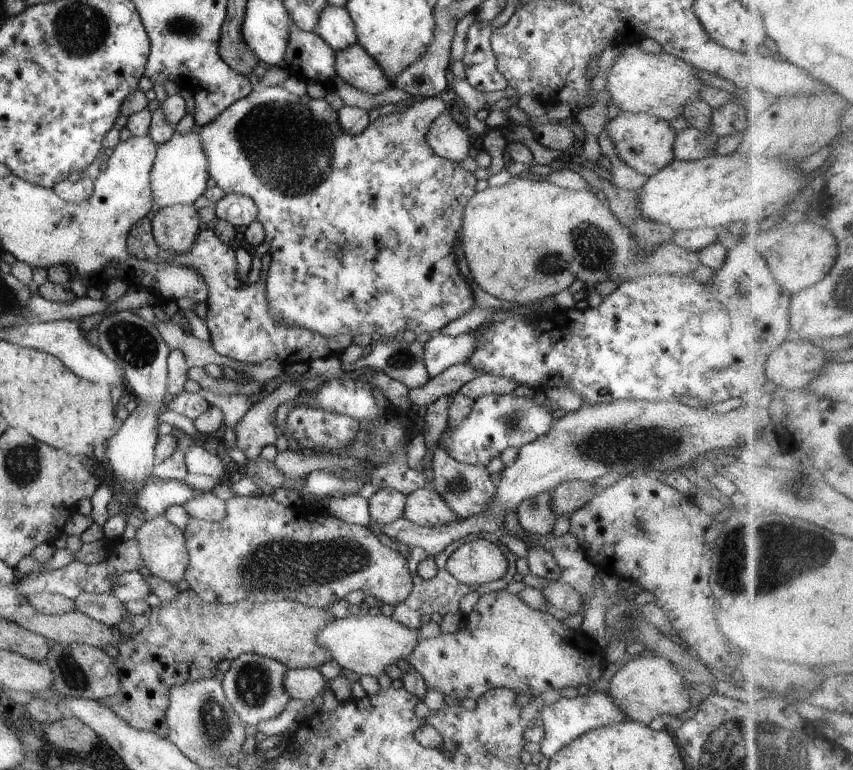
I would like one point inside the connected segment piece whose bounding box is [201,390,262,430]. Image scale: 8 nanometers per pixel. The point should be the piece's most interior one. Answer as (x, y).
(234, 407)

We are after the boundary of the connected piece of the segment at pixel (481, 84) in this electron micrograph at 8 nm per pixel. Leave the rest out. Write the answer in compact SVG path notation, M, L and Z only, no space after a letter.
M480 21L474 22L469 26L466 38L466 53L461 59L466 72L466 81L472 88L483 93L493 93L498 91L504 91L507 82L506 79L500 74L497 69L496 57L491 49L490 37L492 34L492 26L488 22Z

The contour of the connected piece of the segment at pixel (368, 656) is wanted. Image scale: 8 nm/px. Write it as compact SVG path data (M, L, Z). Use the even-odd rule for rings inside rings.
M361 614L359 617L351 616L338 618L325 625L317 633L317 643L333 656L332 659L339 662L342 668L352 670L358 675L368 674L378 678L385 673L384 670L390 664L396 664L399 660L406 660L418 646L420 639L420 627L410 628L393 616Z

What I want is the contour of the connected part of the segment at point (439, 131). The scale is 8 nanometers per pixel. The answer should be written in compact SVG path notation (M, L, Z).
M450 112L442 113L436 118L426 136L427 143L438 156L457 163L468 158L472 147L478 146L470 129L460 126Z

